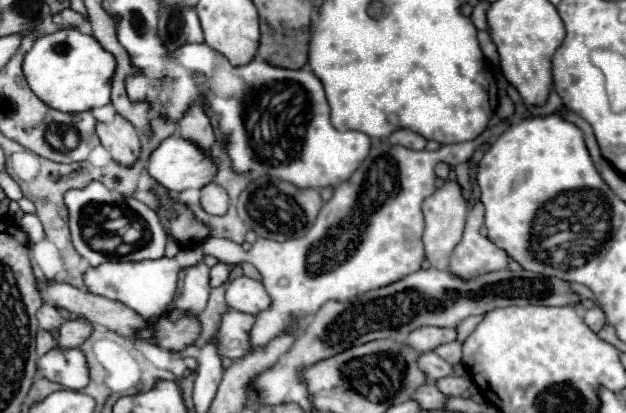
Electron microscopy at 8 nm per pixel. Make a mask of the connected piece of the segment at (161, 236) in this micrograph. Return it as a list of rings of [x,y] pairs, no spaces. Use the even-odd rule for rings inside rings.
[[[125,198],[123,202],[145,220],[147,230],[151,232],[151,240],[143,248],[127,254],[125,260],[157,260],[157,258],[163,258],[165,256],[165,240],[167,240],[167,234],[163,230],[163,224],[161,224],[157,212],[151,210],[149,206],[145,206],[143,202],[135,200],[135,198]]]

